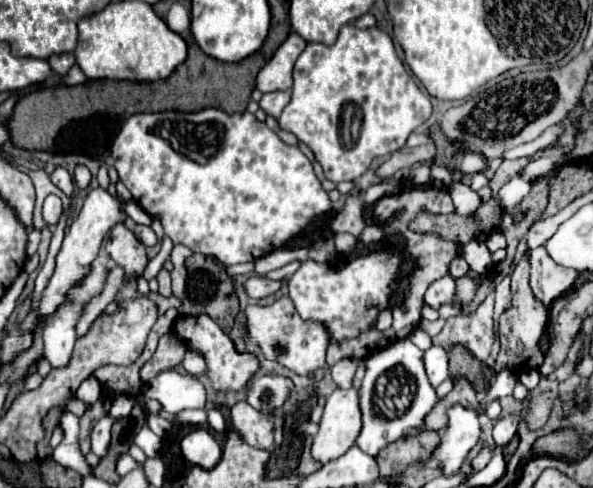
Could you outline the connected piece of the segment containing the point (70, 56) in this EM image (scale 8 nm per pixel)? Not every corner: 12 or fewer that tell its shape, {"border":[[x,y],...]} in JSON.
{"border":[[74,53],[52,55],[54,73],[68,73],[76,63]]}

